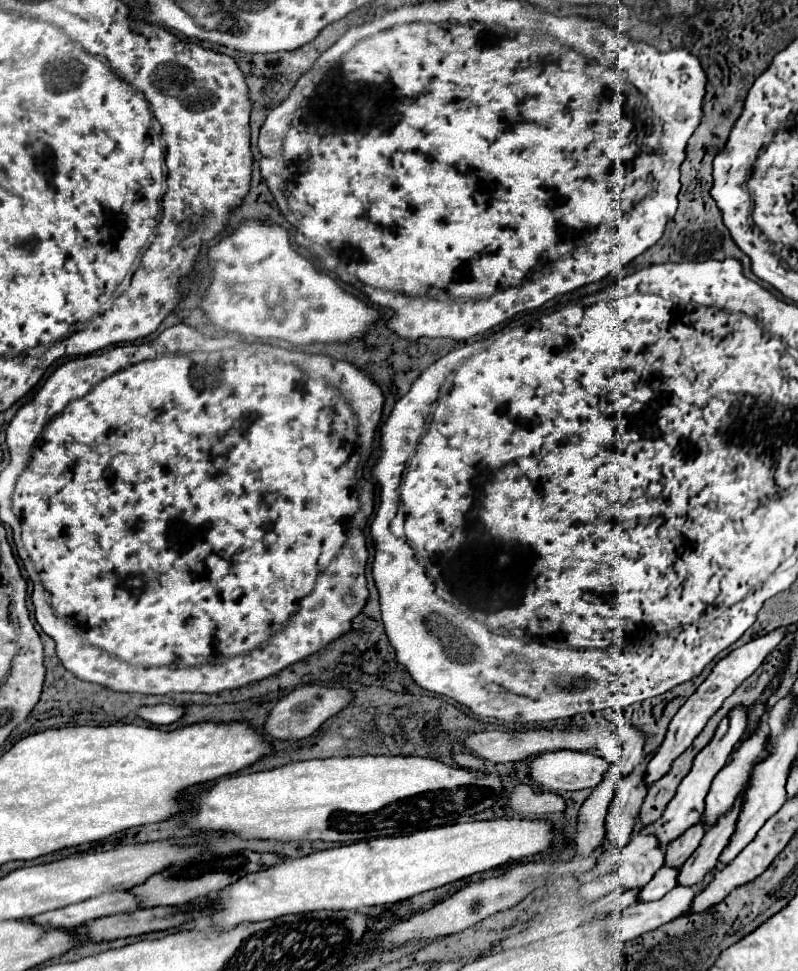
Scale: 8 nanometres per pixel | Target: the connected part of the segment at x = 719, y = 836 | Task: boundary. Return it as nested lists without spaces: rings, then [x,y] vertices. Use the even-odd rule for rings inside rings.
[[[737,806],[733,812],[721,816],[721,820],[705,832],[699,848],[687,858],[687,862],[679,868],[677,884],[679,886],[695,886],[701,884],[709,872],[713,872],[717,864],[717,856],[721,848],[725,848],[725,840],[729,840],[729,832],[733,832],[733,820],[737,820]]]

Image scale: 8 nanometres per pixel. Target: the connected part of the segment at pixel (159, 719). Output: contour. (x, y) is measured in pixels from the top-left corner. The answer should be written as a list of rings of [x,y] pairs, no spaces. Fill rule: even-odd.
[[[157,704],[157,706],[139,706],[137,708],[137,714],[139,718],[143,718],[145,722],[151,722],[151,724],[171,724],[171,722],[177,722],[183,714],[183,708],[181,706],[175,706],[175,704]]]

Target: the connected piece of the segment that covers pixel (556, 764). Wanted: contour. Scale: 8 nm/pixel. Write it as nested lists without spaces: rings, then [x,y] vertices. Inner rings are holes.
[[[559,750],[545,752],[531,762],[531,778],[545,790],[583,790],[595,788],[611,764],[589,752]]]

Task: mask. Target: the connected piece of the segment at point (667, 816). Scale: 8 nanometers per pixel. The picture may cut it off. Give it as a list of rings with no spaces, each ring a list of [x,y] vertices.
[[[735,706],[717,726],[715,730],[715,736],[711,738],[711,742],[695,756],[693,760],[693,768],[689,770],[689,774],[681,780],[673,800],[669,800],[669,804],[665,806],[663,814],[659,820],[643,826],[639,830],[639,834],[651,834],[657,838],[659,846],[665,848],[669,842],[677,840],[685,830],[689,830],[693,824],[701,822],[701,812],[705,808],[705,792],[709,792],[709,780],[713,780],[713,776],[727,764],[729,760],[729,752],[733,752],[733,748],[737,746],[737,742],[741,740],[741,736],[745,734],[745,728],[747,728],[747,722],[749,722],[749,708],[747,706]]]

